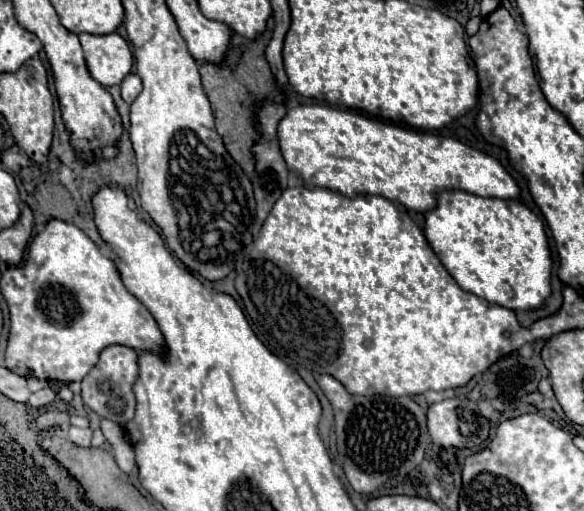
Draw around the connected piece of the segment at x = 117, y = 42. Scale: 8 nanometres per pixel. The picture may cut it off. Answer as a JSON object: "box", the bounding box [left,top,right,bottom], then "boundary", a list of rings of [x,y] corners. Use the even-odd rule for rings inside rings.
{"box":[79,33,133,87],"boundary":[[[119,33],[79,35],[89,73],[103,87],[119,85],[131,71],[133,55],[127,41]]]}

